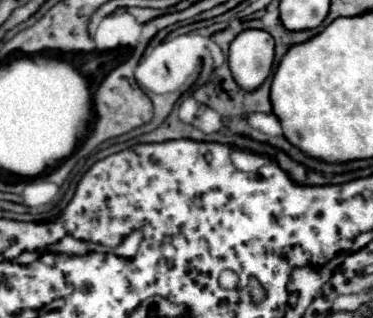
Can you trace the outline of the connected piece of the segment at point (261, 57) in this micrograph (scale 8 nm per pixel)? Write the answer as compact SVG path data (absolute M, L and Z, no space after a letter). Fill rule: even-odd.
M261 29L239 33L229 47L229 69L241 89L257 89L273 65L273 37Z

